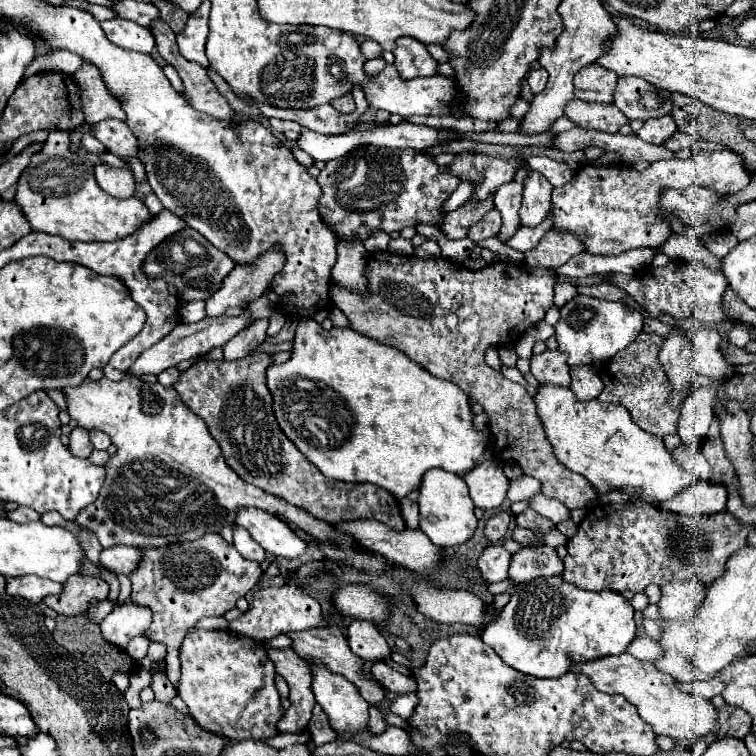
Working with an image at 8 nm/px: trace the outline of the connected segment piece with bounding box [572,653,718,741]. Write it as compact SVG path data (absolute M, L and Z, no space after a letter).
M630 653L604 657L598 661L588 661L572 667L572 673L584 673L592 677L594 687L604 693L622 693L640 713L640 717L652 725L656 735L672 737L674 741L682 739L698 739L716 729L716 707L694 693L680 691L676 687L676 679L670 675L658 673L650 661L640 661Z

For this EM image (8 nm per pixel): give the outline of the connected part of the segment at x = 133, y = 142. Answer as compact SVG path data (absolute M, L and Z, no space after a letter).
M106 119L94 125L96 139L106 145L110 153L116 157L136 157L138 155L138 139L126 127L126 123L116 119Z

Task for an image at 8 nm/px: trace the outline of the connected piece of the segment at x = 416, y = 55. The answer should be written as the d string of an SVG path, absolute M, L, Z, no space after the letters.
M400 37L396 41L396 49L392 51L396 61L396 69L400 71L402 79L412 79L412 77L428 77L436 73L436 61L432 55L426 51L426 45L420 43L418 39L412 37Z

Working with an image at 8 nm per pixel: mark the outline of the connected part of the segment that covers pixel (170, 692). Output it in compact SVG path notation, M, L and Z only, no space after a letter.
M158 669L158 671L154 673L150 687L154 689L156 699L162 701L162 703L170 703L170 701L176 697L176 689L174 689L174 685L168 681L164 669Z

